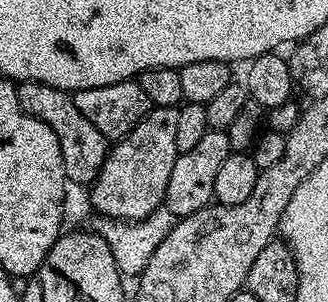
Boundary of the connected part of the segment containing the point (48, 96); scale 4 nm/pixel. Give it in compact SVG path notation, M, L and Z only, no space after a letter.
M20 82L17 83L17 88L18 99L24 112L48 124L48 128L56 132L56 140L60 140L60 156L64 160L67 183L79 182L83 188L89 187L96 180L108 149L108 140L100 132L100 128L91 124L85 118L84 112L76 108L73 93L39 82Z

